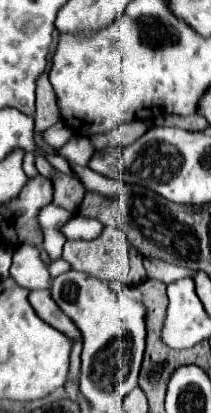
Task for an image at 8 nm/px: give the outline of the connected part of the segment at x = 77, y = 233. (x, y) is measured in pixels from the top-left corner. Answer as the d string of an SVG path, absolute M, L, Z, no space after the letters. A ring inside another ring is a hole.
M70 218L64 228L62 228L62 234L68 238L68 240L92 240L96 236L100 236L100 232L104 230L104 224L100 223L96 219L92 218Z

